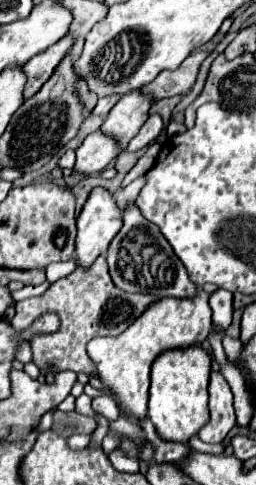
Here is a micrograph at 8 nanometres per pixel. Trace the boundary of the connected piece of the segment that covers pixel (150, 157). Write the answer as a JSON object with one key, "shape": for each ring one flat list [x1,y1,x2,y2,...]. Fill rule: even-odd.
{"shape":[[158,143,150,145,146,153,124,177,121,188,126,187,130,182,145,174,154,165,154,162,156,162,156,158,158,158,161,148,162,146]]}

